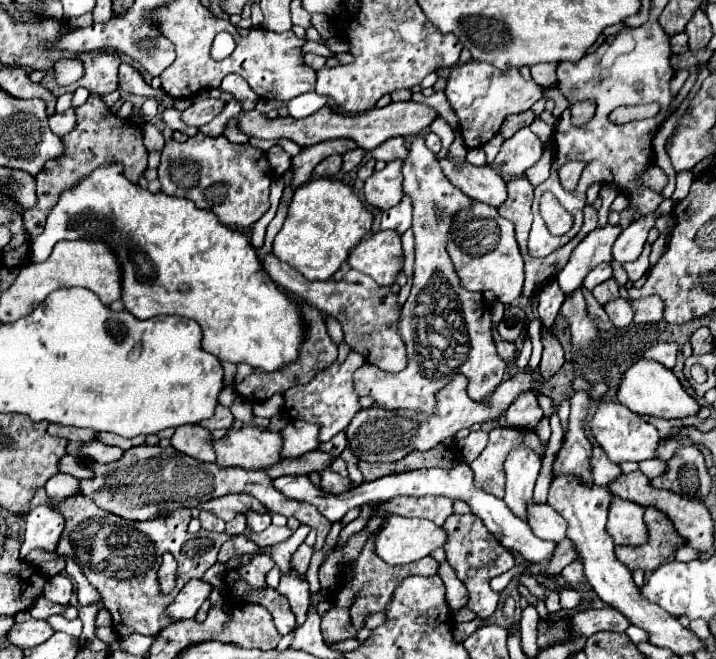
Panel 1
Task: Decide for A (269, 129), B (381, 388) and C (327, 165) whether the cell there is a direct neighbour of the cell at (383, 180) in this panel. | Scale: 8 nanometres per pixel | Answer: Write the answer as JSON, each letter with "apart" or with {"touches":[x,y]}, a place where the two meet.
{"A":{"touches":[395,159]},"B":{"touches":[402,178]},"C":"apart"}

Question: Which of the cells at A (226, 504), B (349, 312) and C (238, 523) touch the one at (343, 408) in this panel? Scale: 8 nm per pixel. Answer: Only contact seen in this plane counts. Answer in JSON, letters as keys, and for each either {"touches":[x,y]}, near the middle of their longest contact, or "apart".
{"A":"apart","B":{"touches":[361,355]},"C":"apart"}

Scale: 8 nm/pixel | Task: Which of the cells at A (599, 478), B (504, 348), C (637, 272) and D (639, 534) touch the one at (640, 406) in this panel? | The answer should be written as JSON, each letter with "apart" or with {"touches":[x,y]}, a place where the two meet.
{"A":"apart","B":"apart","C":"apart","D":"apart"}

